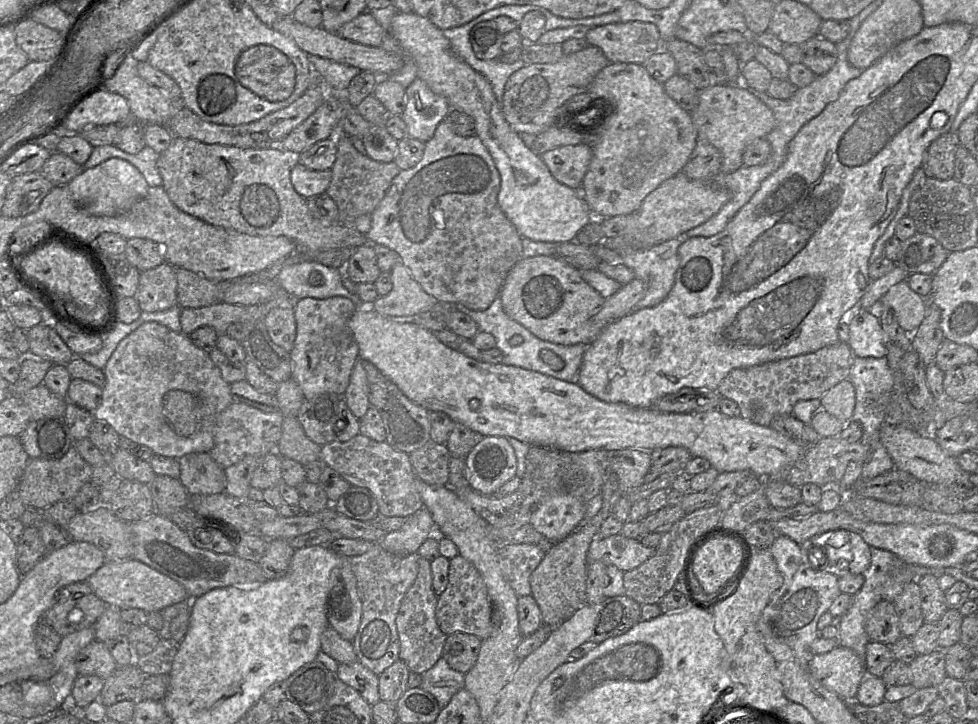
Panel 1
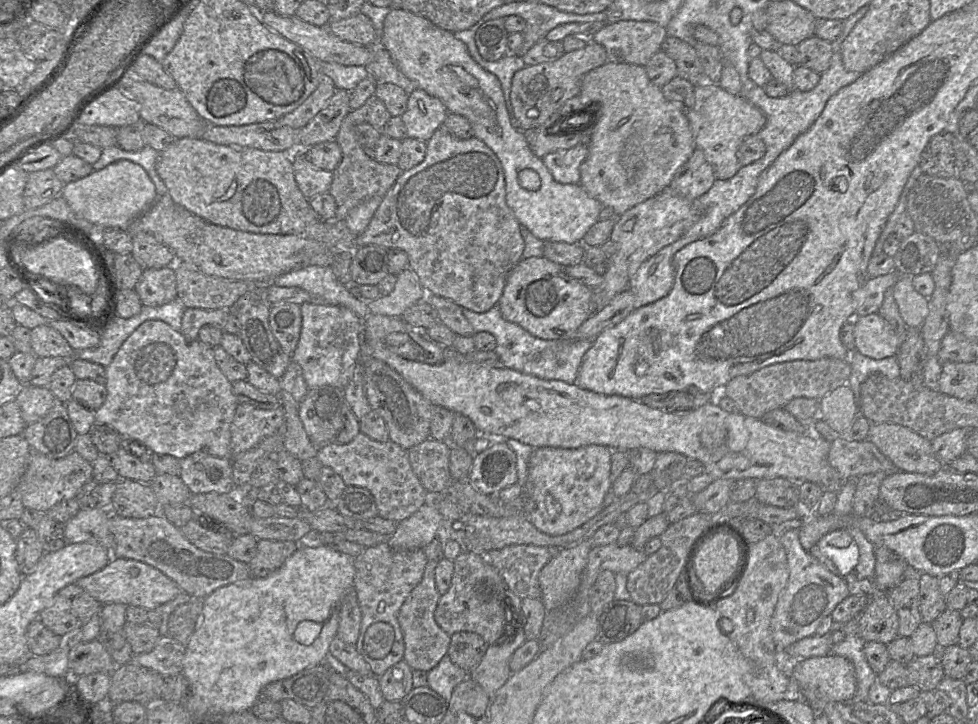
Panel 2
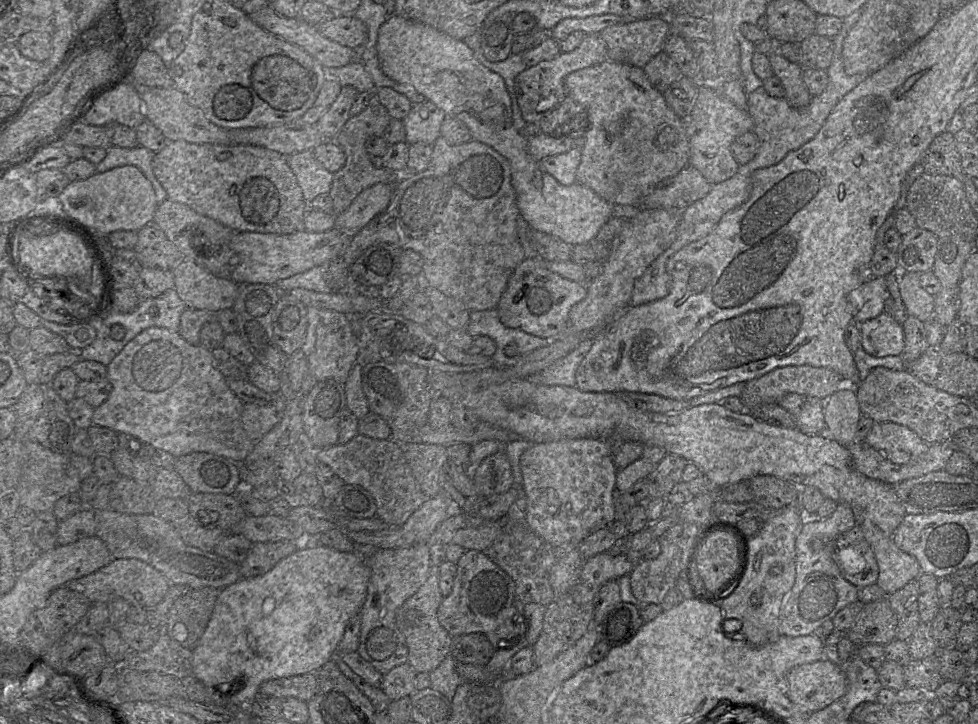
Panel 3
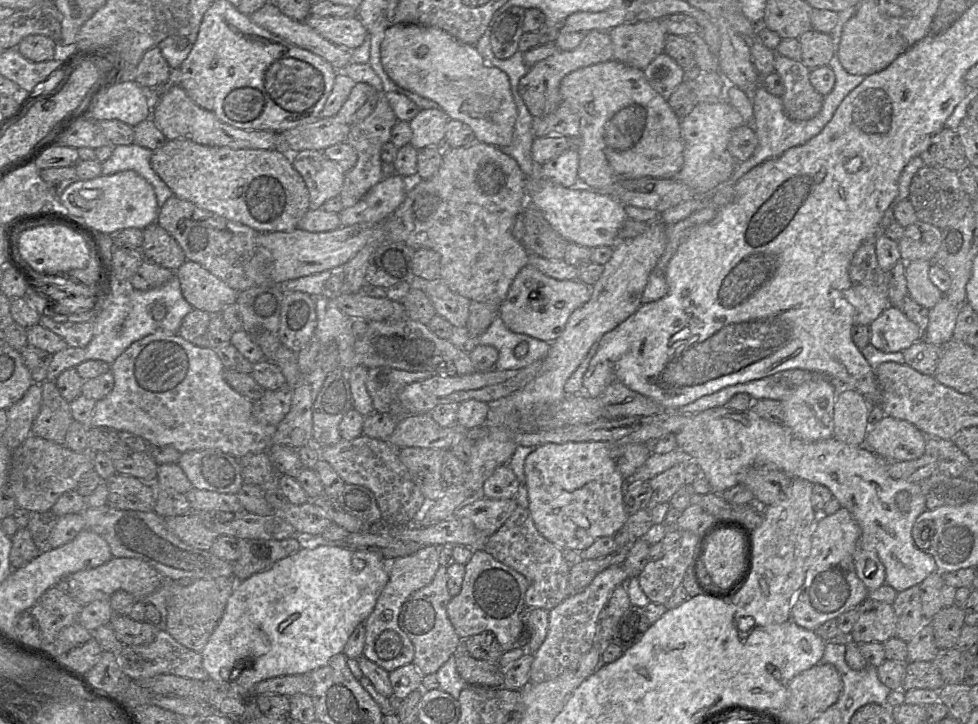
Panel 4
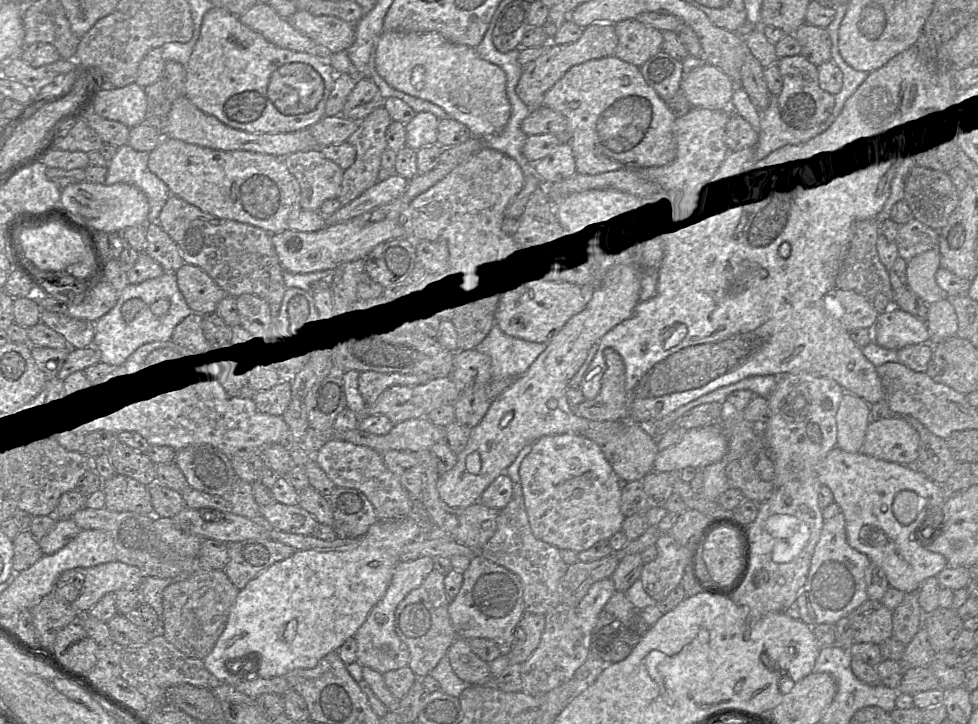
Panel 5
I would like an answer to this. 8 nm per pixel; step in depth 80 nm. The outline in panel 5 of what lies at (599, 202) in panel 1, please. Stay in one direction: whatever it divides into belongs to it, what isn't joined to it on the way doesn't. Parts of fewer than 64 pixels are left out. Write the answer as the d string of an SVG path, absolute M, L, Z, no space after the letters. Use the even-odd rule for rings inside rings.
M614 55L571 67L545 93L543 107L565 117L577 174L662 167L676 158L675 118L667 103L646 83L639 67Z

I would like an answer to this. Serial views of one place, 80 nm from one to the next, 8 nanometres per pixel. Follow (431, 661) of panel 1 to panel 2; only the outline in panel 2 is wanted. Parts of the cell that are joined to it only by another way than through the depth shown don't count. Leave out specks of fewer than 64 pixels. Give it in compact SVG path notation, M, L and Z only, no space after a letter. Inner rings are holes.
M428 560L421 582L402 604L397 620L403 633L405 651L403 660L412 670L429 672L447 655L451 636L435 621L435 610L440 599L435 583L437 562Z

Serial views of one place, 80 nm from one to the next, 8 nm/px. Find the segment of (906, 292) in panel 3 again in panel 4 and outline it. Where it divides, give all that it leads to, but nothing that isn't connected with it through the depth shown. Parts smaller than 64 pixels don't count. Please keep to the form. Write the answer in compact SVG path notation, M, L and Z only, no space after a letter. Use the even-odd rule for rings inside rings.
M915 260L906 263L905 269L908 295L929 310L944 296L944 293L929 278L929 270L932 264L933 261Z

